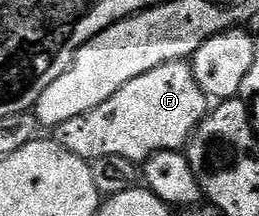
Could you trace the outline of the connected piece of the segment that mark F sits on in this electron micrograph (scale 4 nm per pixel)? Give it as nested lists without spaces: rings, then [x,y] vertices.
[[[174,59],[165,65],[157,65],[157,69],[149,69],[149,73],[141,73],[141,77],[133,77],[129,85],[121,85],[121,89],[117,89],[109,101],[97,105],[97,109],[89,109],[89,113],[81,113],[81,117],[65,121],[65,125],[57,129],[57,141],[67,147],[69,153],[88,161],[97,157],[129,157],[129,161],[142,164],[158,151],[183,151],[186,143],[192,142],[195,130],[208,110],[208,97],[201,85],[197,85],[190,62]]]

